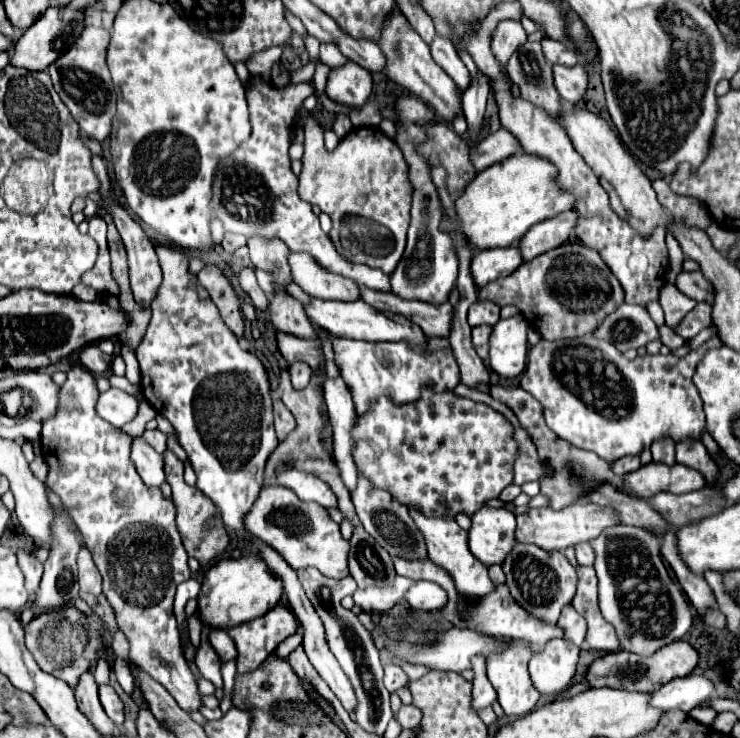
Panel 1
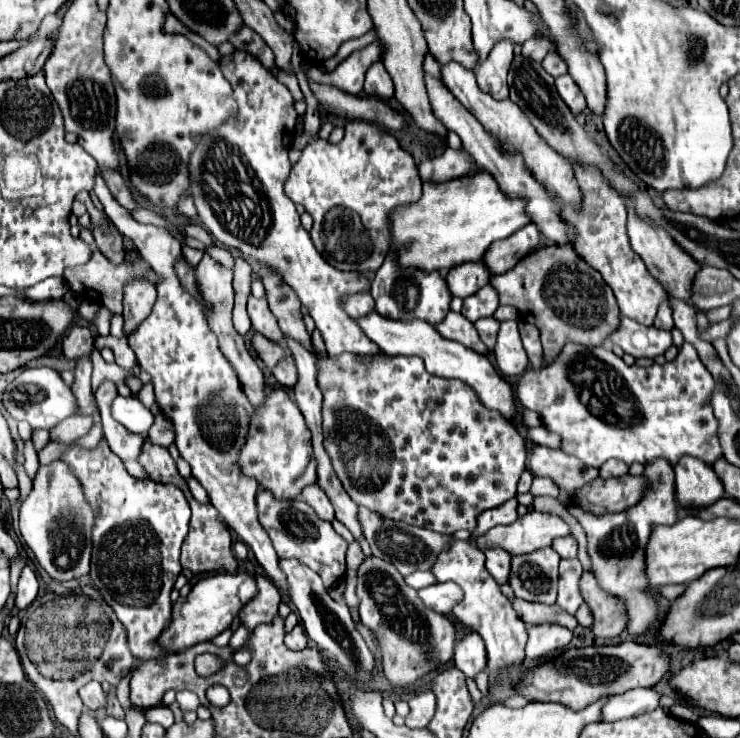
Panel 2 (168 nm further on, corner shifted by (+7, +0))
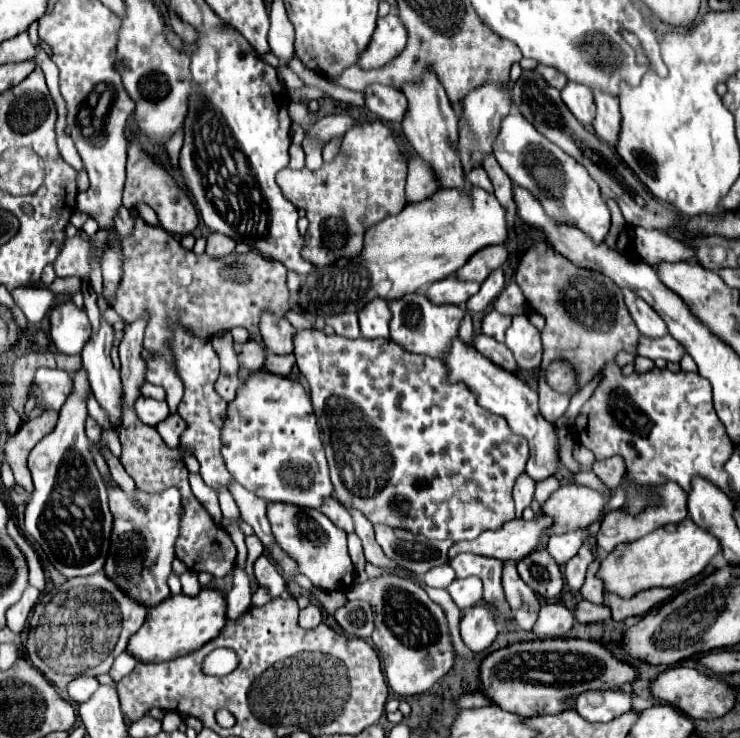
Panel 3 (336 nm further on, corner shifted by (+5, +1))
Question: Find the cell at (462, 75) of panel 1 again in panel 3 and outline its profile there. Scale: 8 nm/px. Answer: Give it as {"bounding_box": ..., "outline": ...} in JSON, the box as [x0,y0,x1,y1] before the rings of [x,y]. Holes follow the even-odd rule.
{"bounding_box":[492,113,610,243],"outline":[[[510,113],[502,119],[500,131],[492,143],[492,151],[508,177],[516,185],[534,193],[552,219],[582,229],[596,243],[604,241],[604,235],[610,229],[610,211],[596,181],[576,159],[540,135],[540,131],[536,131],[536,127],[532,127],[532,123],[528,123],[520,113]]]}

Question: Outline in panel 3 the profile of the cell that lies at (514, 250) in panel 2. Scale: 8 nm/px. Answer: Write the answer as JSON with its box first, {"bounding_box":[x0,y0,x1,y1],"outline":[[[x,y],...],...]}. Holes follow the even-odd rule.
{"bounding_box":[456,245,508,281],"outline":[[[492,245],[480,249],[468,263],[456,273],[460,279],[472,279],[472,281],[484,281],[492,271],[500,269],[508,261],[508,249],[506,245]]]}

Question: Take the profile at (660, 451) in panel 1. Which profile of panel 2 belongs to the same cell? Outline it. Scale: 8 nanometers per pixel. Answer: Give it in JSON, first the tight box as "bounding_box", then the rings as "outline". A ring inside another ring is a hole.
{"bounding_box":[564,460,678,638],"outline":[[[652,460],[650,464],[646,464],[644,478],[646,478],[646,490],[642,498],[638,500],[638,504],[618,514],[592,516],[592,514],[582,512],[580,508],[574,508],[570,498],[564,498],[568,510],[578,518],[578,522],[588,534],[588,554],[592,558],[592,568],[594,568],[594,574],[600,586],[606,592],[624,598],[628,606],[630,620],[628,620],[626,634],[630,638],[642,638],[644,632],[654,628],[660,620],[656,616],[656,598],[644,592],[644,590],[650,590],[652,586],[648,586],[646,576],[642,576],[644,550],[646,550],[646,540],[650,538],[650,530],[656,524],[674,524],[678,520],[678,500],[676,500],[672,466],[666,464],[664,460]]]}

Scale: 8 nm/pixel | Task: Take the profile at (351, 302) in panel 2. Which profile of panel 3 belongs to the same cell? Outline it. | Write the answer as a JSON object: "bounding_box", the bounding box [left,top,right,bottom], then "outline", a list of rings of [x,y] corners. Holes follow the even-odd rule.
{"bounding_box":[358,299,390,339],"outline":[[[372,299],[372,303],[366,303],[360,311],[358,311],[358,319],[360,319],[360,329],[362,335],[368,339],[388,339],[388,321],[390,321],[390,311],[384,299]]]}

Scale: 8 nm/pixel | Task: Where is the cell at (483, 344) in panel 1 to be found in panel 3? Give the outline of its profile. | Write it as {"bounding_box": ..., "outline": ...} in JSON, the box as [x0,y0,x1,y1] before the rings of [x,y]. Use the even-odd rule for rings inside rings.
{"bounding_box":[482,311,510,341],"outline":[[[490,311],[484,319],[482,319],[482,331],[490,337],[494,337],[496,341],[504,341],[504,331],[510,325],[510,317],[500,315],[498,311]]]}

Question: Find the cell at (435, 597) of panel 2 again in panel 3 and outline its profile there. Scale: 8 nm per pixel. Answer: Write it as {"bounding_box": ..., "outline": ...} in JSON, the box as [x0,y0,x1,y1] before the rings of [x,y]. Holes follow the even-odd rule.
{"bounding_box":[446,577,482,609],"outline":[[[476,577],[456,579],[446,587],[446,591],[450,593],[450,597],[458,609],[468,609],[472,605],[478,605],[480,595],[482,595],[482,583]]]}

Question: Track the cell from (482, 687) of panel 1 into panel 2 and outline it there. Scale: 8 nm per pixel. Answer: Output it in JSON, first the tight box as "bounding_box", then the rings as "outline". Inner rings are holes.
{"bounding_box":[454,632,486,678],"outline":[[[468,632],[456,644],[454,652],[454,666],[462,670],[468,678],[474,678],[480,670],[486,668],[486,648],[478,632]]]}

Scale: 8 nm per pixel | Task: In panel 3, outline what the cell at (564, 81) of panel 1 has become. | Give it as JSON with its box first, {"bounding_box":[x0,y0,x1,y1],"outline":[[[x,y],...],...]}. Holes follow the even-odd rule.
{"bounding_box":[562,83,594,125],"outline":[[[566,83],[566,87],[562,89],[562,99],[568,105],[568,109],[576,115],[578,121],[582,121],[584,125],[590,125],[594,119],[594,97],[592,91],[588,87],[584,87],[582,83]]]}

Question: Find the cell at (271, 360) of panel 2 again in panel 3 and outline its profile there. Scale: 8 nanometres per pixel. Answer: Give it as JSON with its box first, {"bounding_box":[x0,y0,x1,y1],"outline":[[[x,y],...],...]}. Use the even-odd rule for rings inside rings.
{"bounding_box":[236,339,266,371],"outline":[[[248,339],[246,343],[238,343],[236,351],[240,355],[240,365],[250,369],[250,371],[262,371],[264,369],[264,355],[266,355],[266,347],[256,341],[256,339]]]}

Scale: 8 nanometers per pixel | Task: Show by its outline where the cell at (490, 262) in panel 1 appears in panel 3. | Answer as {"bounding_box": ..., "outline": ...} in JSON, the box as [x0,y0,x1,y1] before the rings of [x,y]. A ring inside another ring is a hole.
{"bounding_box":[426,275,480,305],"outline":[[[450,275],[446,279],[440,279],[440,281],[432,283],[426,289],[426,293],[428,293],[428,299],[432,299],[434,303],[460,305],[468,297],[476,295],[478,289],[480,289],[480,283],[476,283],[476,281],[462,281],[456,275]]]}

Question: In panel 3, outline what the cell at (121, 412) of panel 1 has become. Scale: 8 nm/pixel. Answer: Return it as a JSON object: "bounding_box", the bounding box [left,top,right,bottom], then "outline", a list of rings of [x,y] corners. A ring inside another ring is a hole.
{"bounding_box":[134,397,168,427],"outline":[[[138,397],[134,403],[134,411],[138,415],[138,419],[150,427],[154,427],[156,423],[160,423],[162,419],[168,417],[168,405],[166,401],[156,401],[156,399],[146,399],[146,397]]]}

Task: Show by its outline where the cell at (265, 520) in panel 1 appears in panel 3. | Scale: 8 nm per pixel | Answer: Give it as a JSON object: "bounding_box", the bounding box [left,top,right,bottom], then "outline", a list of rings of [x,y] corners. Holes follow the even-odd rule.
{"bounding_box":[268,503,354,591],"outline":[[[268,503],[268,521],[272,525],[272,535],[276,543],[298,561],[300,573],[306,575],[312,585],[324,591],[348,591],[354,583],[354,565],[346,547],[346,531],[340,531],[322,511],[296,507],[290,503]]]}

